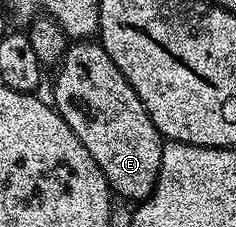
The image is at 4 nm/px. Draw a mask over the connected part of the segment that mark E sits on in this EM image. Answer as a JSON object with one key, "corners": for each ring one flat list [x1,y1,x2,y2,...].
{"corners":[[74,41,67,46,62,60,56,67,58,76,54,79,53,106,64,117,64,121,80,137,80,145,92,153,92,161,100,165,100,173,108,181,111,192,115,196,123,195,126,199,141,201,154,192,154,186,160,173,160,157,162,156,163,137,154,128,152,117,148,117,148,109,144,109,144,101,136,97,136,89,128,85,124,73,116,69,116,61,108,57,108,53,98,41]]}

